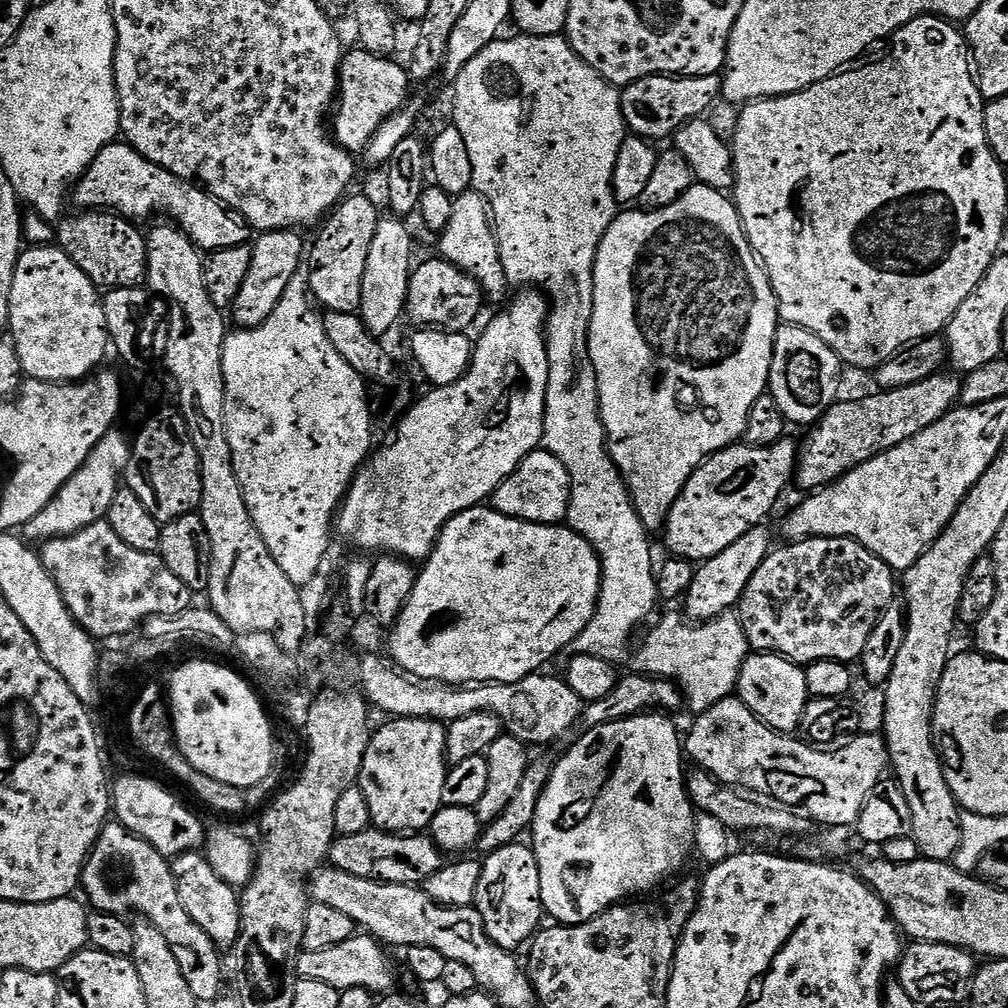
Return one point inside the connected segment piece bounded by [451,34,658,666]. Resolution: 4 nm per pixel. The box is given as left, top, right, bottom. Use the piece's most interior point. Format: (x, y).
(544, 130)

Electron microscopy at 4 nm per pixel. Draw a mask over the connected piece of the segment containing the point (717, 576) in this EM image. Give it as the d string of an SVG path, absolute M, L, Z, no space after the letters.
M761 526L742 534L742 538L738 538L734 546L726 546L722 554L714 554L714 558L703 561L697 567L694 582L690 582L682 601L685 612L683 615L692 622L707 622L729 615L739 605L750 578L754 578L758 566L762 566L762 562L773 548L771 530L768 526Z

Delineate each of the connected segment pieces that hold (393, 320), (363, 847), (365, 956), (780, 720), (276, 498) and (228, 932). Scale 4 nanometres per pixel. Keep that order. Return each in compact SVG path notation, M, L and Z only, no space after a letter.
M400 218L381 219L378 230L374 234L374 242L370 242L370 258L366 258L366 274L362 278L362 298L358 315L372 335L384 338L384 335L399 322L400 316L405 315L408 303L408 283L412 277L414 259L412 260L412 232L407 228L405 221Z
M373 826L362 834L337 836L332 842L331 867L346 870L367 880L381 880L383 884L415 884L422 886L446 863L445 853L428 834L397 834L381 832Z
M357 934L330 950L301 951L297 957L296 974L302 980L326 982L326 986L334 986L340 993L351 988L369 988L377 994L388 994L395 989L392 987L396 984L396 972L387 951L389 949L375 936Z
M757 652L749 655L742 666L736 683L740 701L753 712L762 723L775 732L792 734L799 729L802 714L809 702L806 674L801 665L784 656L773 656L771 652Z
M301 270L290 278L290 286L286 286L286 294L282 294L282 302L274 306L274 314L266 318L256 328L246 328L243 330L229 331L224 338L224 353L222 354L222 374L224 375L224 421L226 422L226 442L230 446L230 454L234 462L234 474L240 483L240 489L244 495L244 501L249 508L250 518L253 519L254 526L261 534L262 540L266 542L266 547L270 554L278 562L279 567L286 574L290 581L299 586L313 580L315 576L321 575L324 564L324 555L328 552L328 543L334 536L334 517L338 509L344 502L344 497L348 494L348 487L352 485L352 480L356 473L364 467L373 451L372 445L372 408L368 405L368 392L366 382L330 346L330 338L326 336L326 326L324 316L318 311L313 297L310 295L308 286L308 273Z
M203 851L187 852L171 861L172 873L178 886L178 898L182 898L182 906L186 906L186 914L210 934L216 947L227 950L232 943L241 939L240 931L240 896L233 885L228 884L210 866Z

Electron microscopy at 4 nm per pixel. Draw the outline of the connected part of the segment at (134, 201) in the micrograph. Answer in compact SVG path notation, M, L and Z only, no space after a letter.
M113 142L107 144L94 158L94 162L85 170L84 175L74 185L74 200L76 196L77 209L80 210L107 210L115 212L117 216L123 216L125 220L141 222L148 220L151 216L156 218L167 218L175 223L177 228L196 243L197 248L205 253L221 252L234 246L248 244L250 240L250 229L247 222L237 216L231 208L225 206L221 200L215 200L209 192L204 191L199 184L191 180L183 180L162 165L150 162L138 150L131 148L127 142Z

